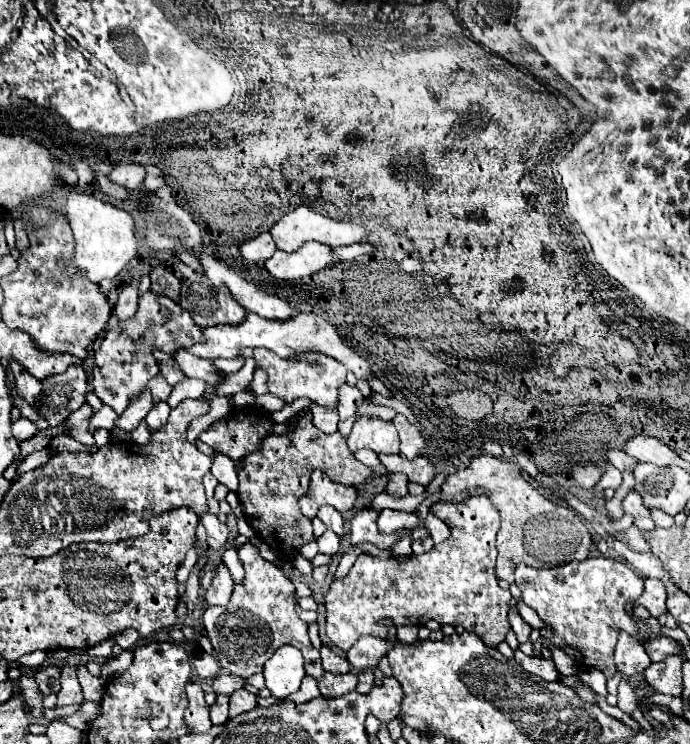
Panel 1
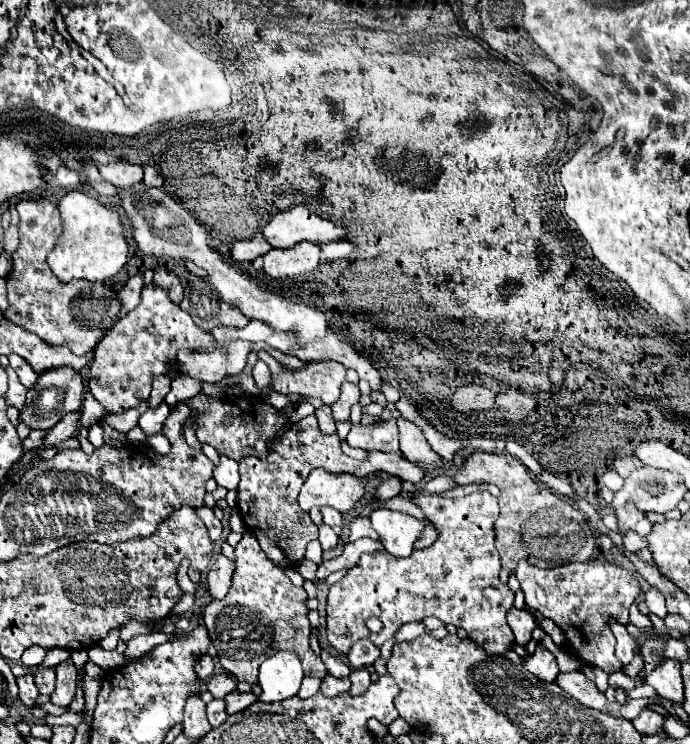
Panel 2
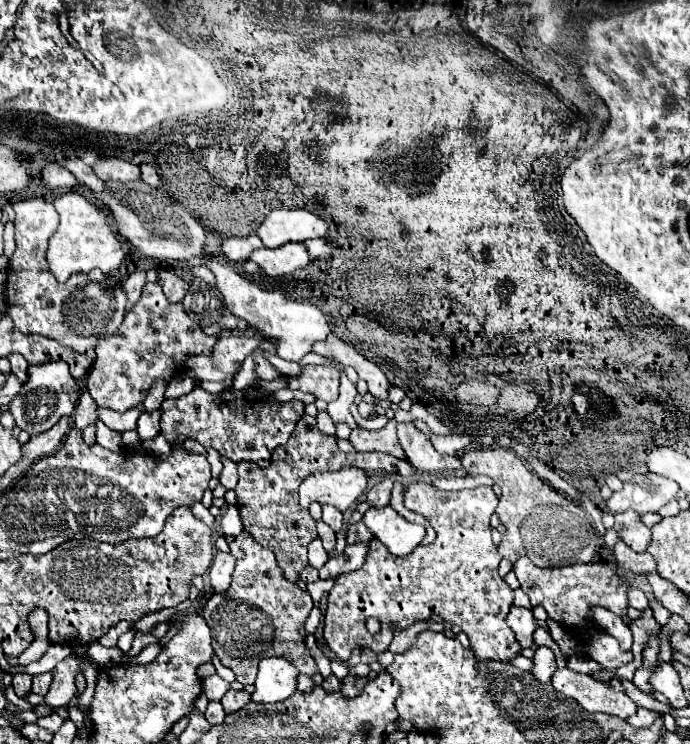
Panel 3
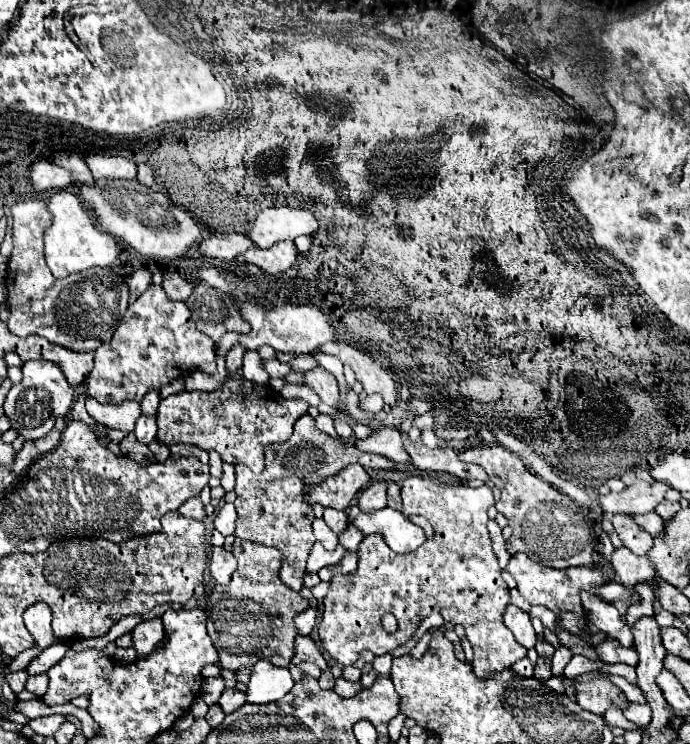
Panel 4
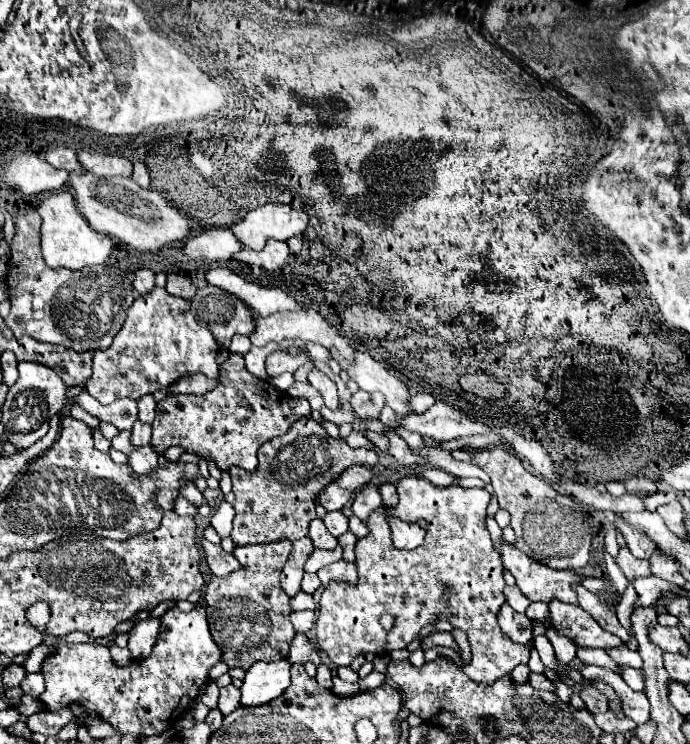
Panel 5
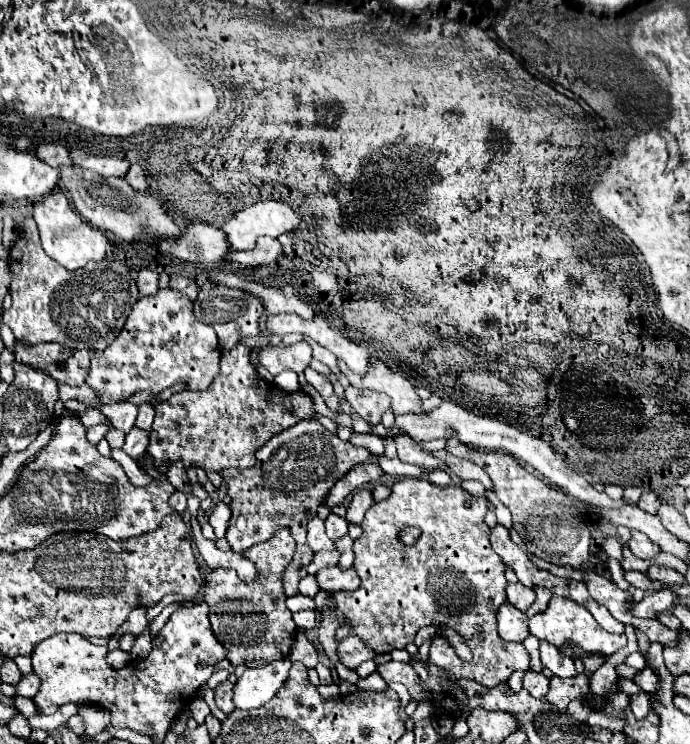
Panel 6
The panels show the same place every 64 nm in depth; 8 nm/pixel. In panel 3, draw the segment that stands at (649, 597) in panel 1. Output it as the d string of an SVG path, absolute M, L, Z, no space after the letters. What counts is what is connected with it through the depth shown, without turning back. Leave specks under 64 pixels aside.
M650 598L650 608L652 608L652 612L654 612L656 622L658 622L660 626L664 626L664 624L668 622L668 618L670 618L670 612L668 612L656 598Z

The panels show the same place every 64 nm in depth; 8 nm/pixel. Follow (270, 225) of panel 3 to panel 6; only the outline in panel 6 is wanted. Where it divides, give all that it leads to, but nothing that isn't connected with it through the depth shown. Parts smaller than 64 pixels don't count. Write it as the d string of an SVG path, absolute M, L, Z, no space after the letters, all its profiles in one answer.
M278 200L256 202L234 214L222 230L228 236L228 242L234 250L252 250L260 236L278 238L280 234L294 232L302 222L302 216L296 214L288 204Z

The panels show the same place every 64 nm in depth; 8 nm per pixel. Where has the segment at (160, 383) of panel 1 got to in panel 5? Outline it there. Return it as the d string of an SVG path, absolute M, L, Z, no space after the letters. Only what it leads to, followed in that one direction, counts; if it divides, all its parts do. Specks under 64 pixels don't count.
M152 394L142 396L142 398L138 400L138 410L140 410L138 420L144 422L144 424L152 424L154 412L156 412L156 400L154 400L154 396L152 396Z

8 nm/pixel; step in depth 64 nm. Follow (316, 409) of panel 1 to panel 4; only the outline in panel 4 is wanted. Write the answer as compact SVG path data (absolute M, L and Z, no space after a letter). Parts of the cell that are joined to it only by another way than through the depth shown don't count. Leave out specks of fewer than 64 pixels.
M318 414L316 426L318 426L322 432L330 434L332 438L338 438L338 434L336 434L336 430L334 430L334 420L332 420L328 414Z

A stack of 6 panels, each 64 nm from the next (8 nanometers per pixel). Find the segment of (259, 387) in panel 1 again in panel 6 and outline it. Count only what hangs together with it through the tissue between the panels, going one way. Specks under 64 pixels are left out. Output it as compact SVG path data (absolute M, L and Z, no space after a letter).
M298 342L294 346L274 346L274 348L264 348L260 352L260 364L272 374L280 374L282 370L294 370L304 372L312 360L312 348L308 342Z

